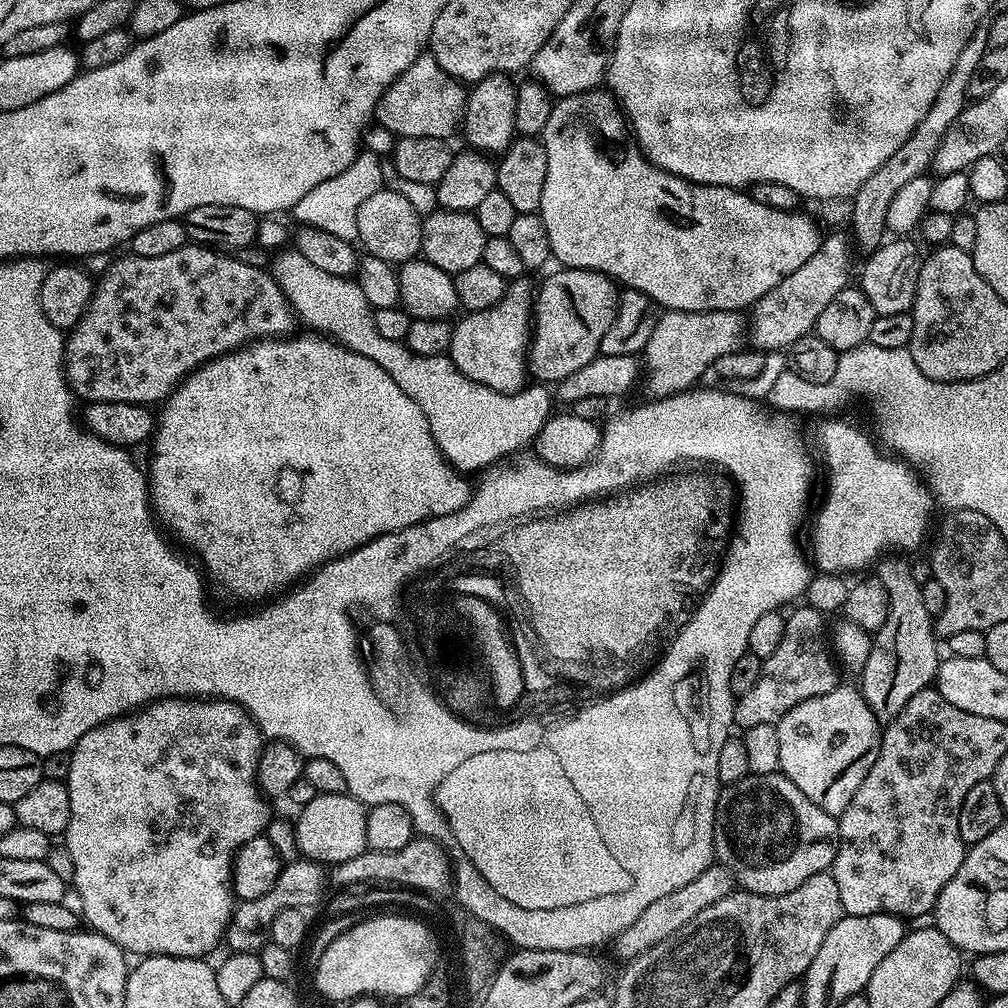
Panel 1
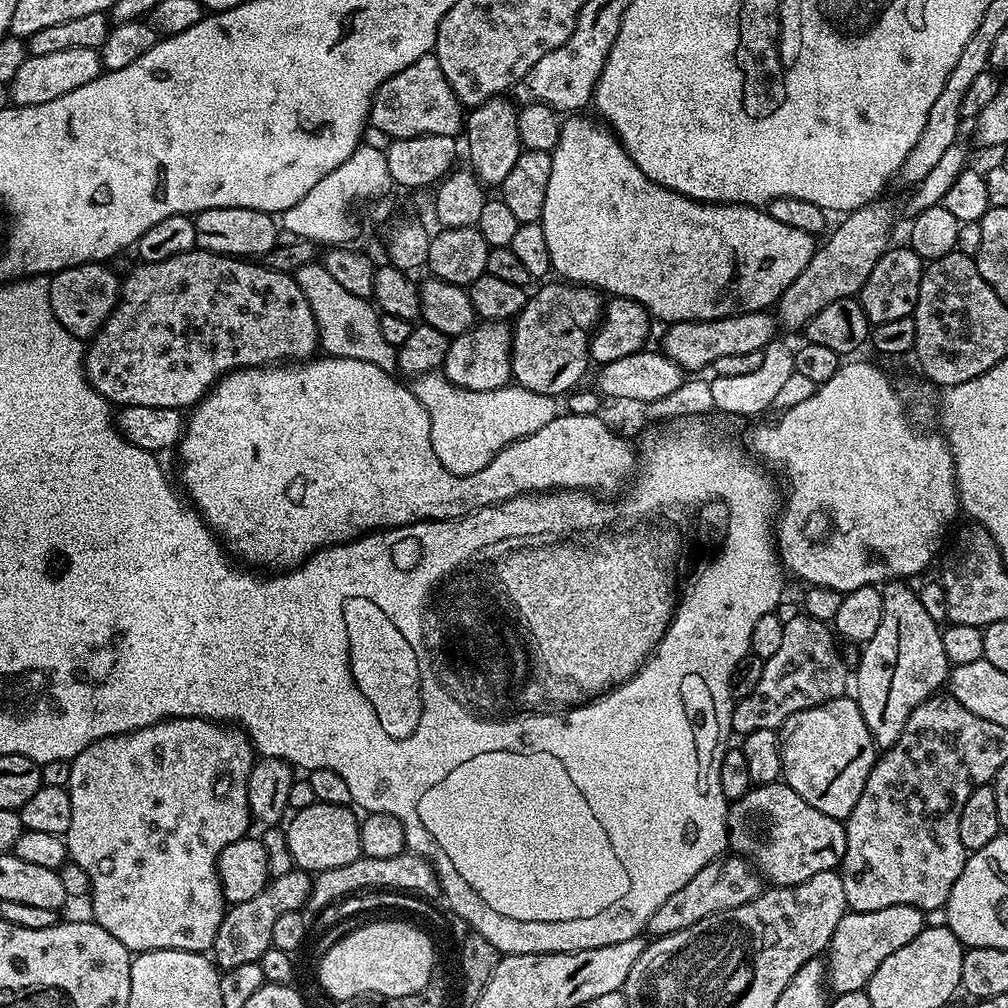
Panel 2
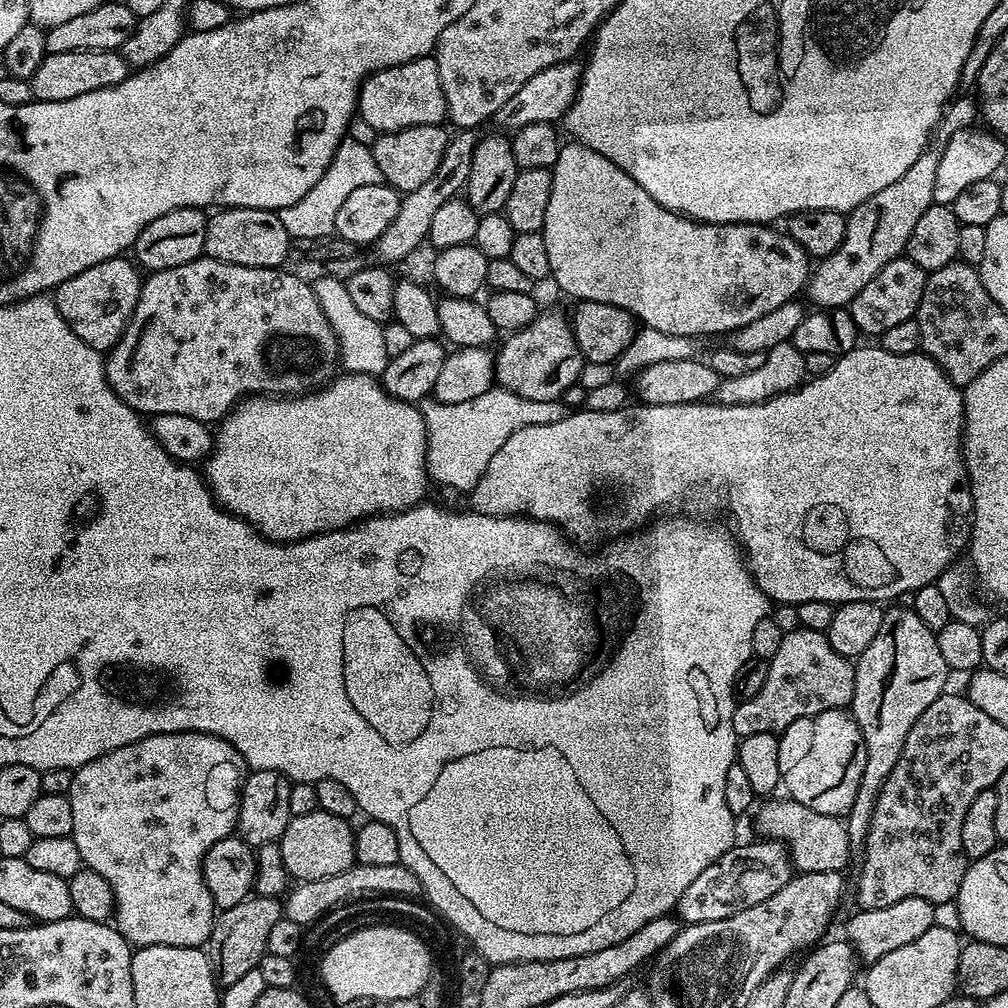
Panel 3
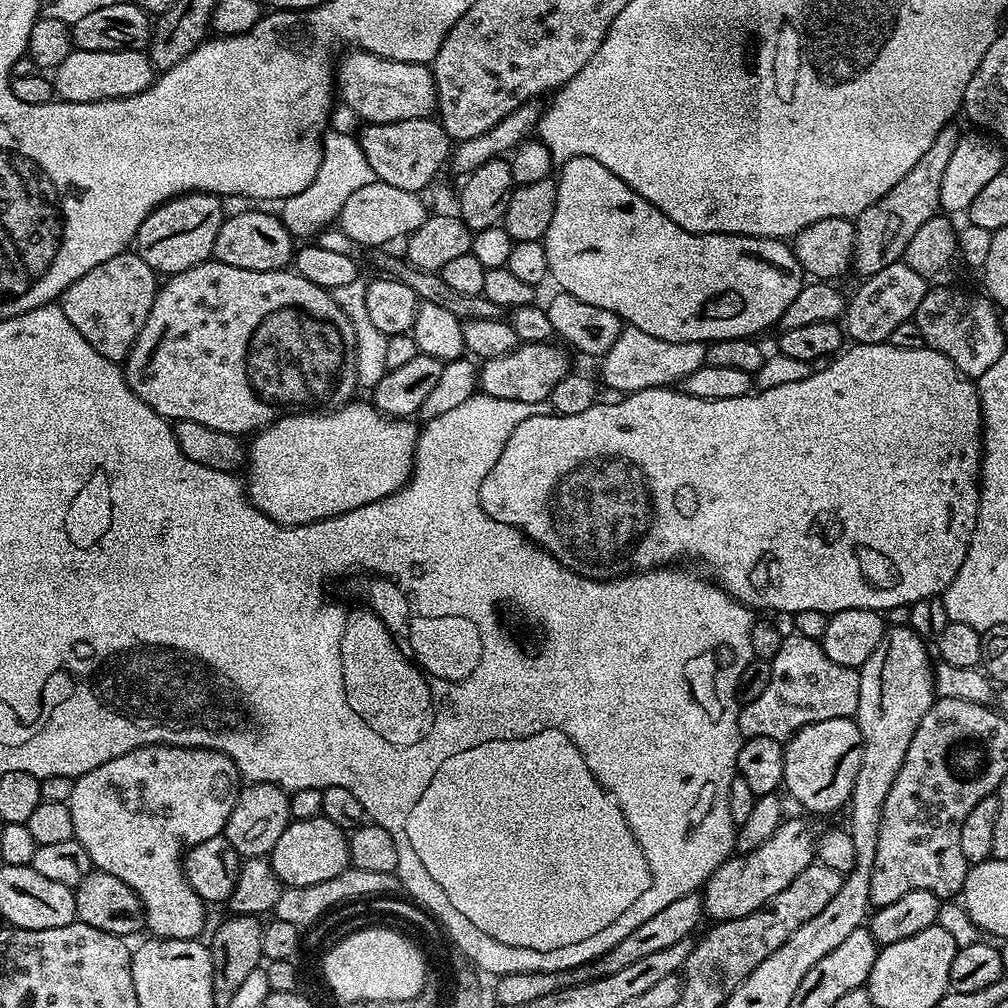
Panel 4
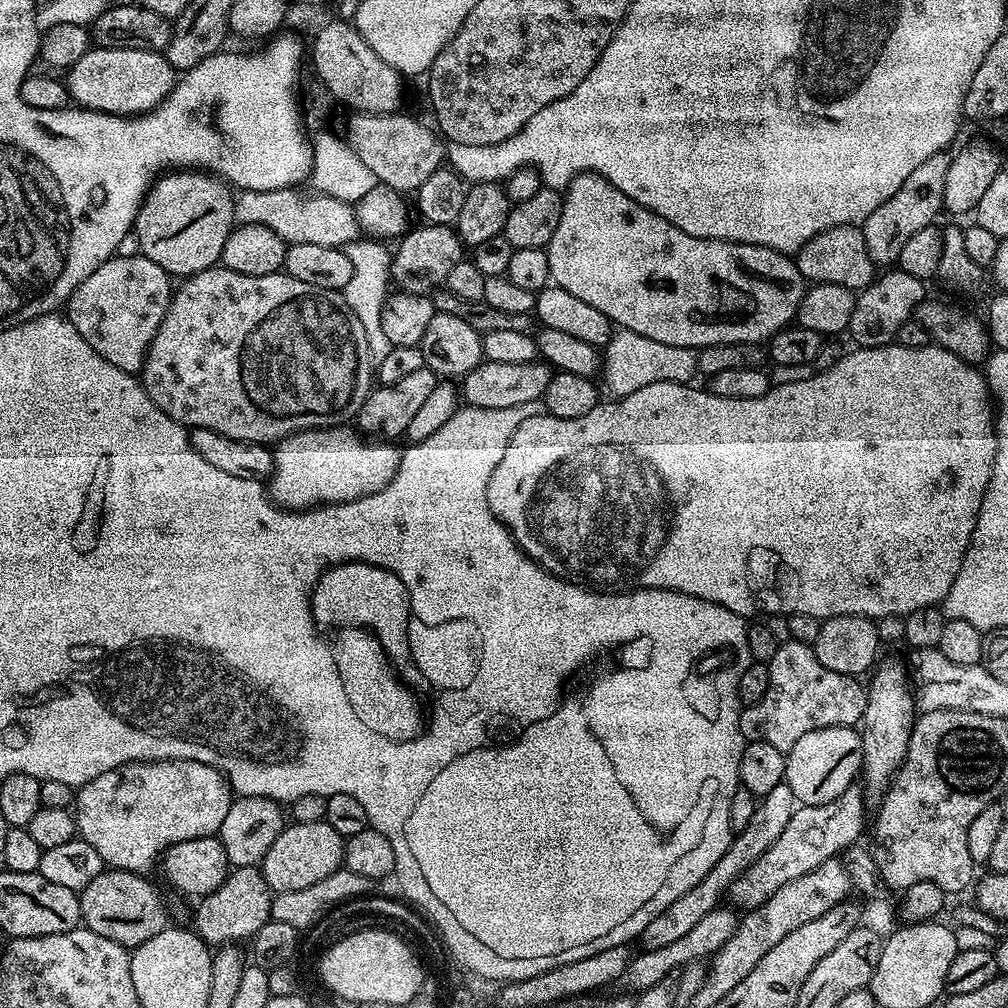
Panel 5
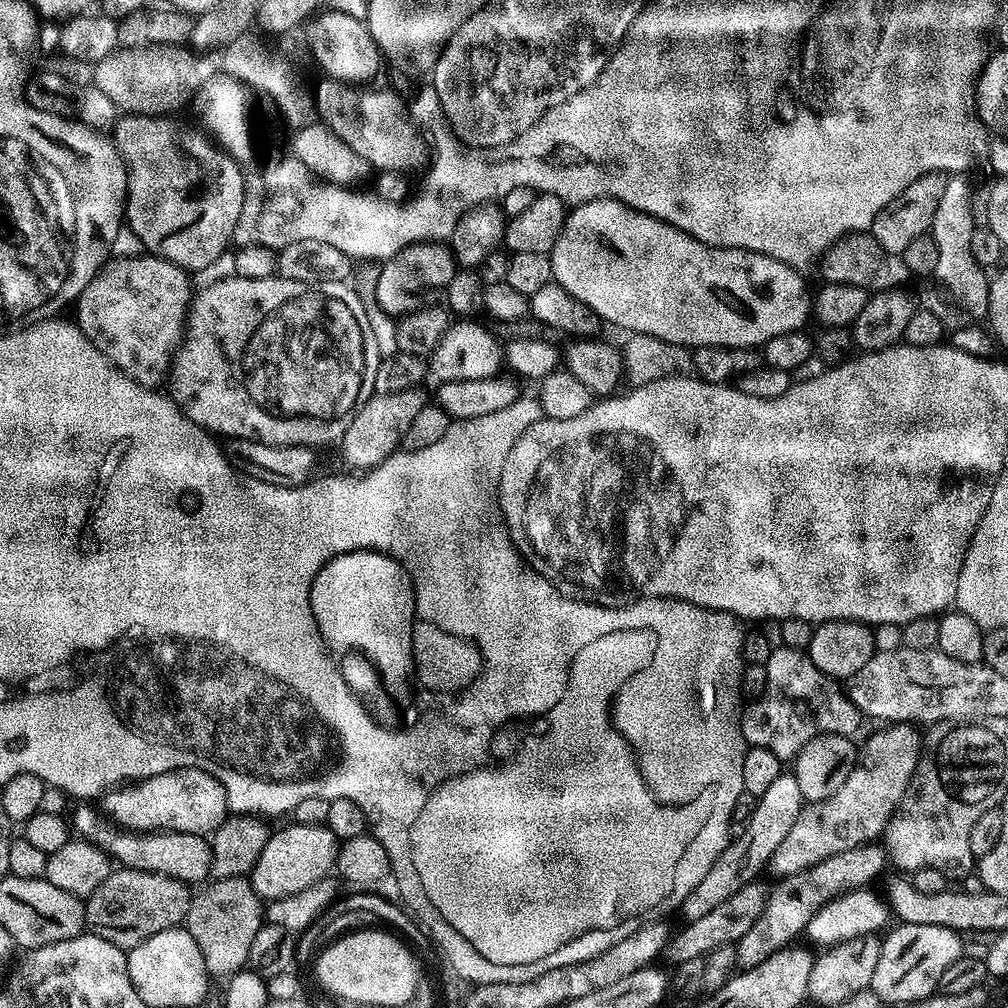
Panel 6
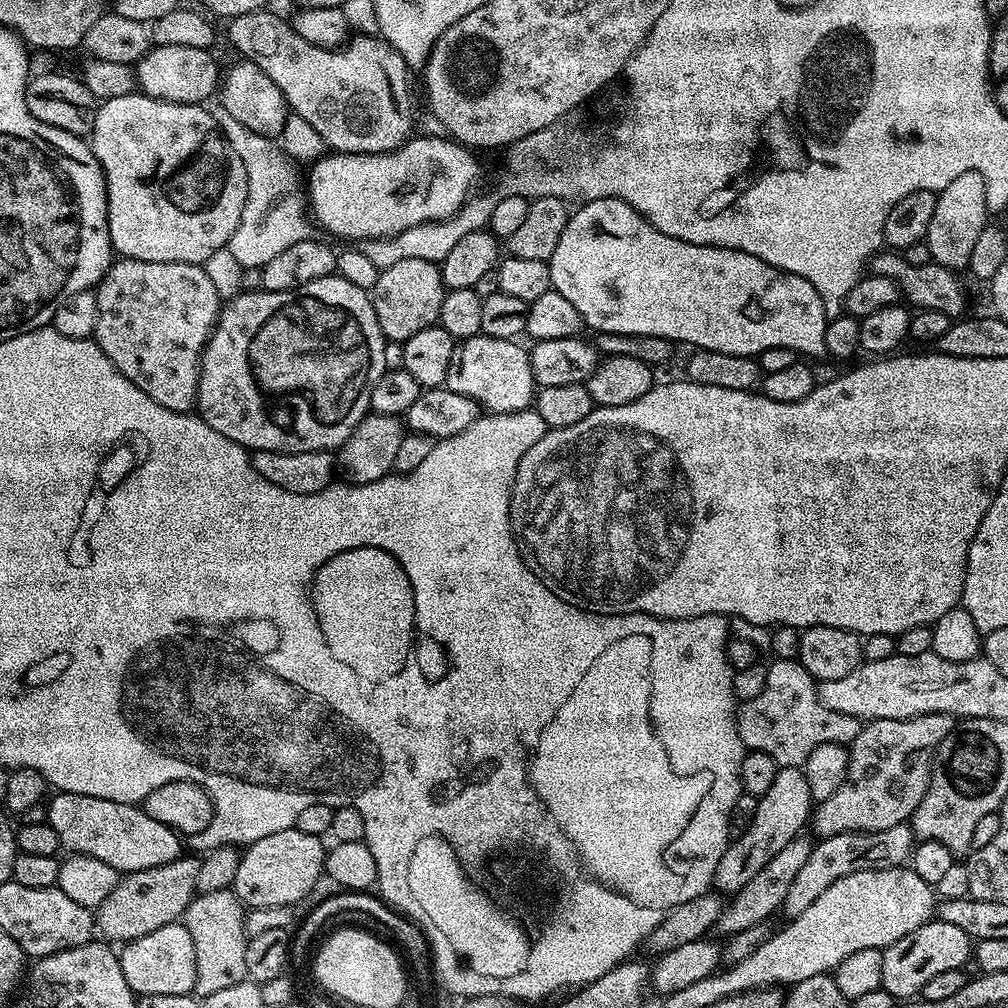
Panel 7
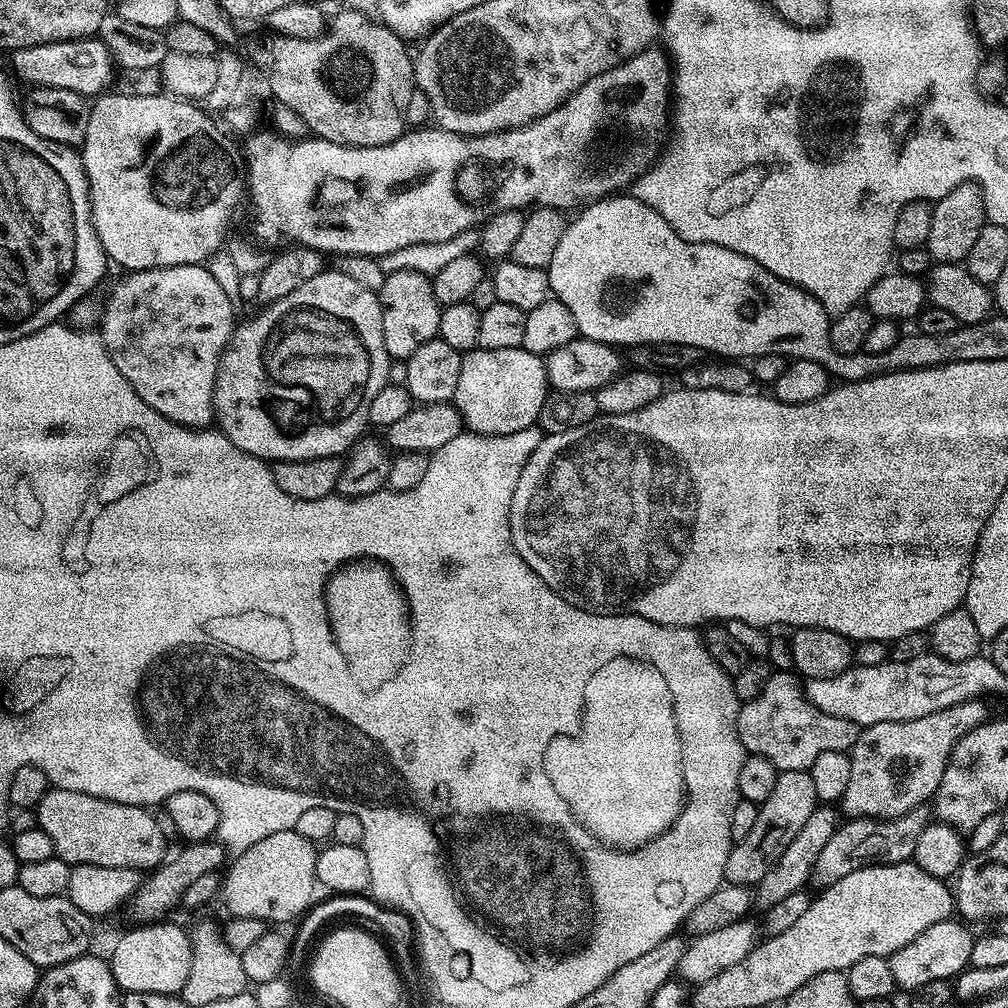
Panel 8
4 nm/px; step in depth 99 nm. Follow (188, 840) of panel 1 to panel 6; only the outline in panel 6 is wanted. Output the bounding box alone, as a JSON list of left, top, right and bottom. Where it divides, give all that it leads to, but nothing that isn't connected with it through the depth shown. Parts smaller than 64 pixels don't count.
[105,768,229,837]

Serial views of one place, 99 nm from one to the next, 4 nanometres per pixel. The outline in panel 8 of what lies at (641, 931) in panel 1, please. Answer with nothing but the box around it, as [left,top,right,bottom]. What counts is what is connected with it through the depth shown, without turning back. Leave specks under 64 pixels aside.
[842,699,990,819]

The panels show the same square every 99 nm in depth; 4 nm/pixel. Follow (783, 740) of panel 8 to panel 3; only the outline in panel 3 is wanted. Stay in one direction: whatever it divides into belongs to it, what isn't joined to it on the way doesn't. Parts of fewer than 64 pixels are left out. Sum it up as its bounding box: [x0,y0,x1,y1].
[732,627,855,738]

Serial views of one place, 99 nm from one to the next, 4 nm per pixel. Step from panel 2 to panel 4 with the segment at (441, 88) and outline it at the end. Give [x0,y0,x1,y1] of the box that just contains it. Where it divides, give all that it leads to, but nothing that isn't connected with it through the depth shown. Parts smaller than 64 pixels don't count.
[334,50,437,124]

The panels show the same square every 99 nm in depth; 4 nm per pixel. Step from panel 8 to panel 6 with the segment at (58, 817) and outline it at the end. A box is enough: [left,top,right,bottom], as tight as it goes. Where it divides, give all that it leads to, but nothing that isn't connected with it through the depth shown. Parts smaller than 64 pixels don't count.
[70,802,212,886]

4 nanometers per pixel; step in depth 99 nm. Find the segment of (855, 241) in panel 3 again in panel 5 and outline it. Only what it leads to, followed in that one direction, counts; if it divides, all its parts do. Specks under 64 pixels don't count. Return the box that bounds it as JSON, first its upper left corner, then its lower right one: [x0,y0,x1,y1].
[862,150,953,266]

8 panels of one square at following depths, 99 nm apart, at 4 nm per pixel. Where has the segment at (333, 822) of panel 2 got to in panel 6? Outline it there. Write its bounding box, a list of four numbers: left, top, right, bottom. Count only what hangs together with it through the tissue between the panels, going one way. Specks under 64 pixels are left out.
[251,822,338,901]

